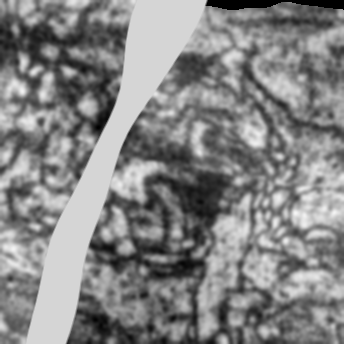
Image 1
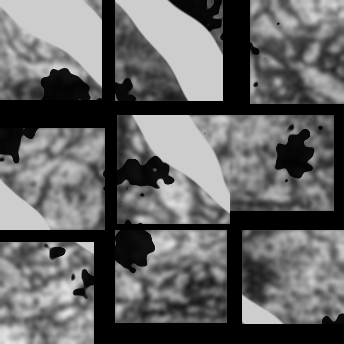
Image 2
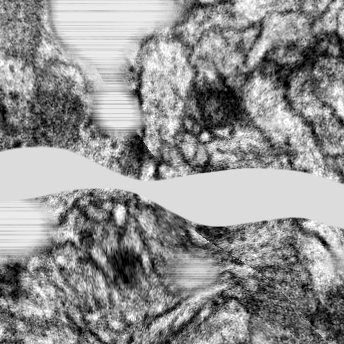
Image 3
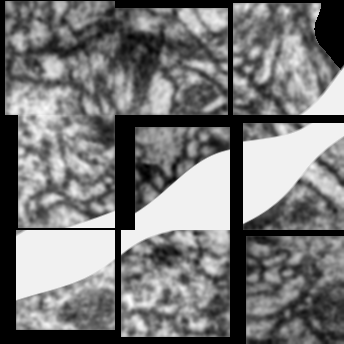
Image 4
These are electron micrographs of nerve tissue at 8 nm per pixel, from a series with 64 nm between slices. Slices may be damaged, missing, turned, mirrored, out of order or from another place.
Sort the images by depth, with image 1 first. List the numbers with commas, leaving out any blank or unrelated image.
1, 4, 2, 3

